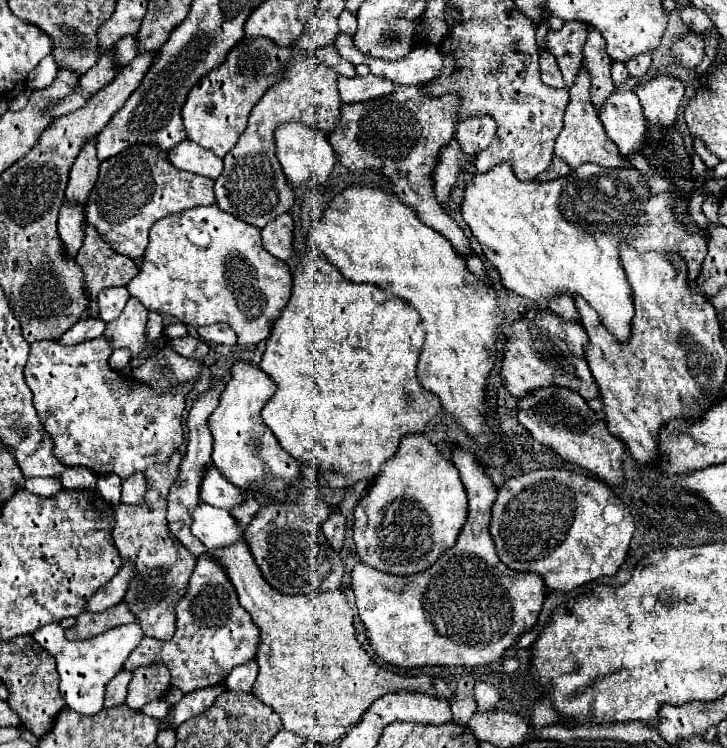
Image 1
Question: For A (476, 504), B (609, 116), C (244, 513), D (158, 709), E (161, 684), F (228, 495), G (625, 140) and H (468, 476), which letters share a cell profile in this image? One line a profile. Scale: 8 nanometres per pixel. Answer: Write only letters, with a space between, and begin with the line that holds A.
A H
B G
C
D
E
F

